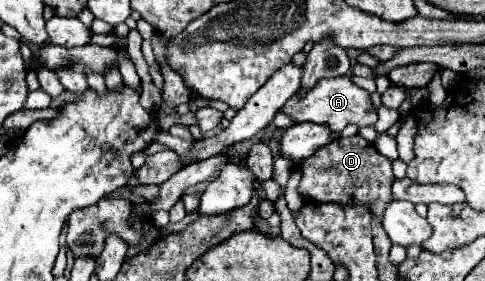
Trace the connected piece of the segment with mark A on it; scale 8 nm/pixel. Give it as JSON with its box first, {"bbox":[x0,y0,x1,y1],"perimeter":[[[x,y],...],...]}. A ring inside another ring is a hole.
{"bbox":[281,76,377,134],"perimeter":[[[349,76],[337,78],[337,80],[321,80],[313,92],[309,92],[305,98],[289,98],[287,104],[281,108],[287,116],[295,118],[297,122],[315,122],[315,124],[327,124],[331,132],[339,134],[345,126],[373,126],[377,122],[377,112],[373,108],[371,96],[367,90],[359,88]]]}

